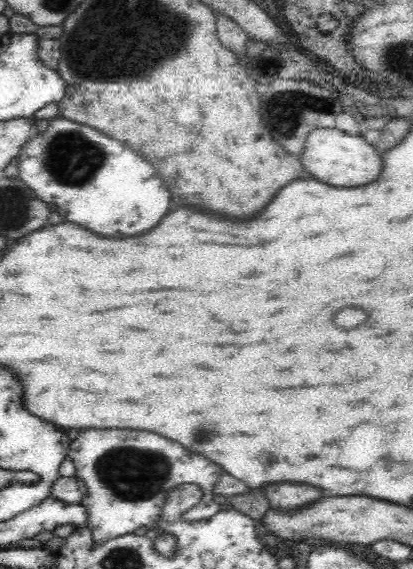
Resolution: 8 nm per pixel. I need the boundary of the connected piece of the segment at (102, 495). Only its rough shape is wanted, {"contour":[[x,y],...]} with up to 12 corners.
{"contour":[[83,429],[68,457],[89,492],[91,550],[155,529],[168,494],[223,469],[155,433]]}

